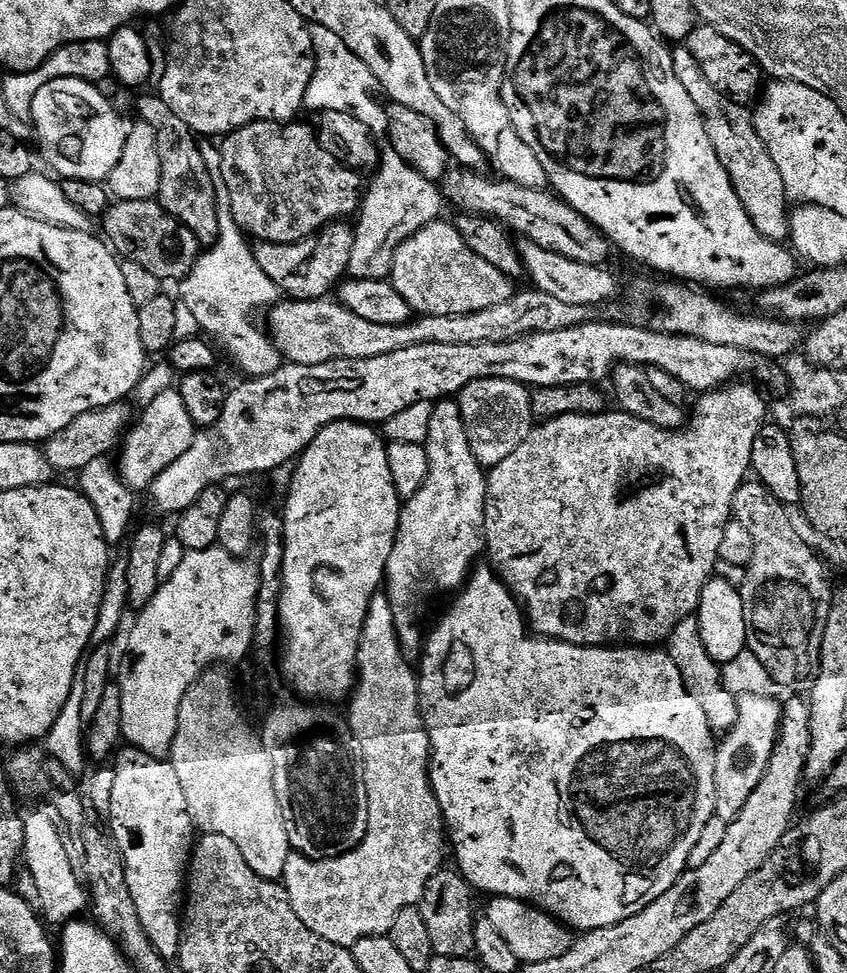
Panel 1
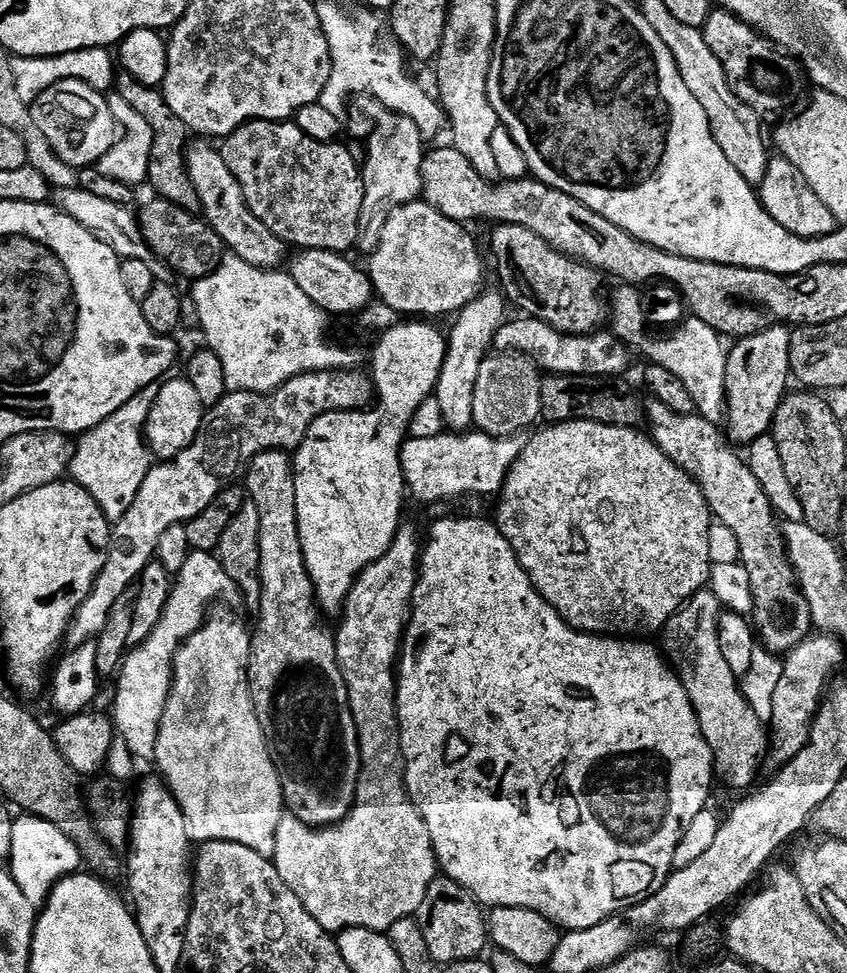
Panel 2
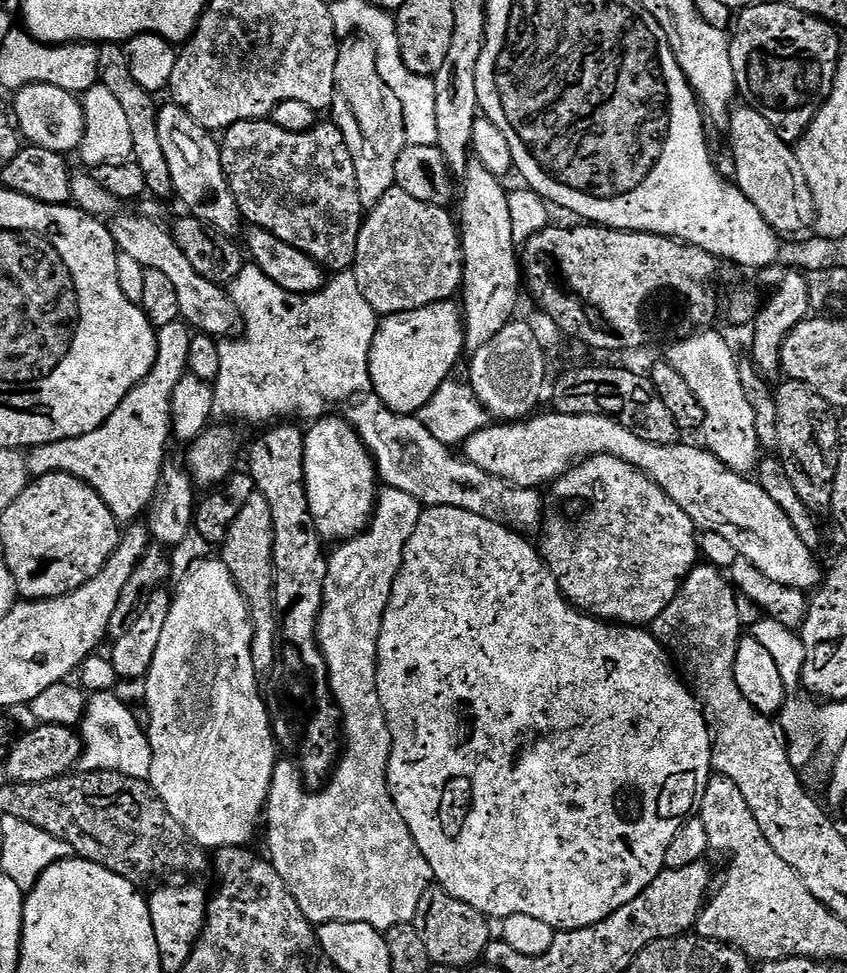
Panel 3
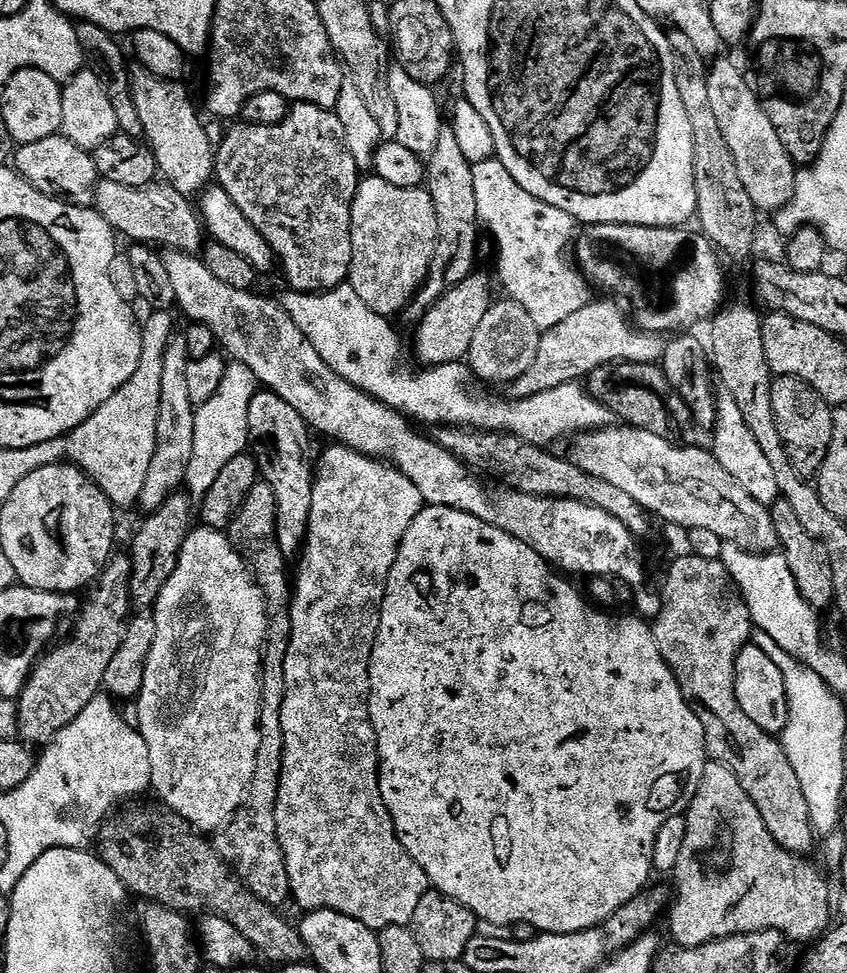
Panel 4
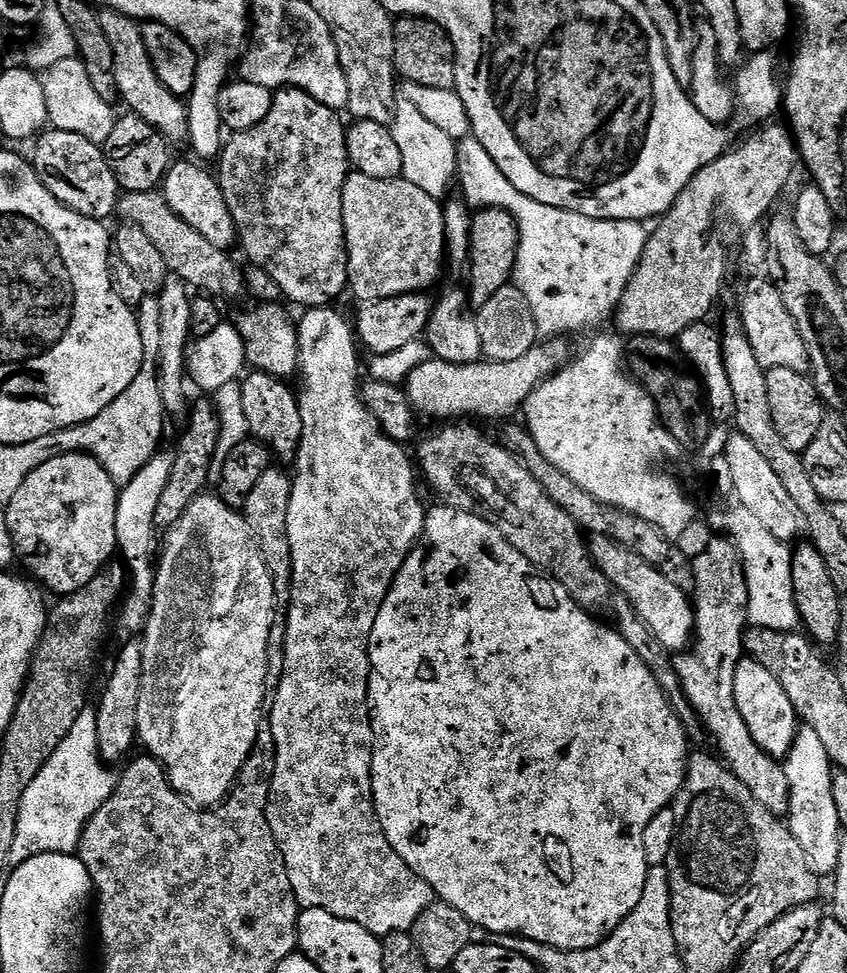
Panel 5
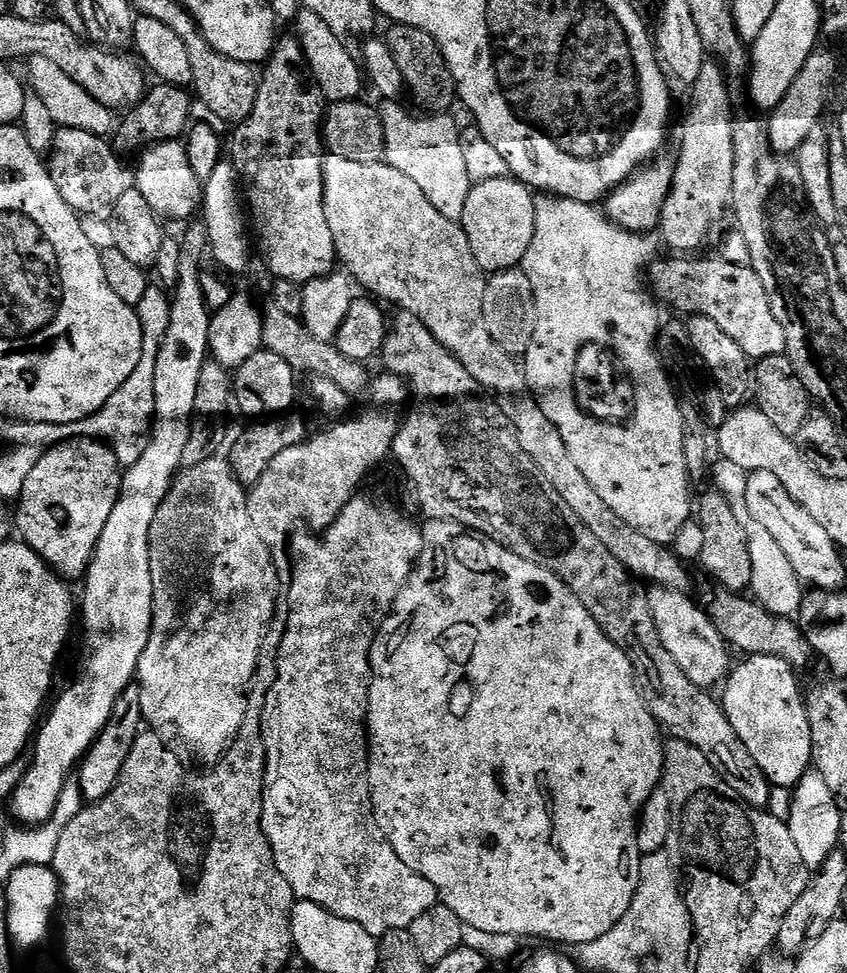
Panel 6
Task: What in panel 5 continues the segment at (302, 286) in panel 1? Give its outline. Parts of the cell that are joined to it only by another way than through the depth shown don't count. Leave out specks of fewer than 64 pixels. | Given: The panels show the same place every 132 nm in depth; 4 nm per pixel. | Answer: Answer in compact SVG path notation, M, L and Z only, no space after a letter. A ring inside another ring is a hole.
M104 10L99 17L102 30L110 42L110 50L114 50L114 78L119 99L128 103L129 113L141 116L150 122L150 126L157 128L169 145L183 145L188 139L188 105L181 97L166 90L166 86L162 86L148 57L141 25L121 12Z

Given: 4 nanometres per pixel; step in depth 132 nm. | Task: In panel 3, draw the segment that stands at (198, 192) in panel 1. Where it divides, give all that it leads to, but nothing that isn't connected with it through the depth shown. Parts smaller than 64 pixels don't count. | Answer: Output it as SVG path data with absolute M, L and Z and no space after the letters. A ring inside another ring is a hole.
M119 43L99 45L98 64L100 66L99 83L114 94L114 99L122 106L122 111L126 113L126 118L130 122L130 135L134 138L134 150L132 155L138 170L142 170L142 175L146 178L148 192L153 197L171 197L172 179L170 178L170 166L166 162L166 153L162 150L162 142L158 142L158 104L155 104L153 93L142 90L134 78L134 73L130 71L130 58L127 51Z

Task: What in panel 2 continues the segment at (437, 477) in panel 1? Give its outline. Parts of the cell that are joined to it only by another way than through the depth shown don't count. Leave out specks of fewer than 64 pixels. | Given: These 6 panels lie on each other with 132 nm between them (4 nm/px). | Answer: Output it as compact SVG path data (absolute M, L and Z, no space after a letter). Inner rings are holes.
M481 291L463 310L455 313L456 325L446 336L448 349L442 362L442 374L438 374L434 399L438 402L438 410L442 410L445 429L452 434L463 434L474 425L474 386L478 386L478 370L482 370L482 362L489 355L492 339L506 323L503 291L488 291Z

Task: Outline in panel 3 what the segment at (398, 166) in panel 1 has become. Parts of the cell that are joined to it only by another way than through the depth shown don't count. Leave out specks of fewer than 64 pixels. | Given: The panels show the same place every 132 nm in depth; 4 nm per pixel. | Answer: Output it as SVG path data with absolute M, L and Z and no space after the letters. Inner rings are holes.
M348 38L338 50L338 66L334 66L334 98L330 109L331 123L342 130L342 138L346 138L346 146L350 150L350 158L354 162L354 170L358 178L358 194L365 209L371 210L385 194L396 187L394 166L398 166L398 154L407 148L406 122L402 102L386 82L378 74L378 58L374 54L374 46L363 38Z

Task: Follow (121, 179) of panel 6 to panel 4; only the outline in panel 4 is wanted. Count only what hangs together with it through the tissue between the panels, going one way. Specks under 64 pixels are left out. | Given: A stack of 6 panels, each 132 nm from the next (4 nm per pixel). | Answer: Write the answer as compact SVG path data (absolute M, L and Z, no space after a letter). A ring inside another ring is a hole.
M62 134L42 138L42 142L19 145L14 153L14 167L26 182L30 182L30 186L56 200L86 208L96 199L98 177L93 153L87 148L74 146L74 142Z

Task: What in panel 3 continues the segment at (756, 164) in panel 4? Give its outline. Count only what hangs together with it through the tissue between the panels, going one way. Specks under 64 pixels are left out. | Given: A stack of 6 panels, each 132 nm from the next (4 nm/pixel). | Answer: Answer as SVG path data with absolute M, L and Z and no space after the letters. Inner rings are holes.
M737 107L730 117L726 131L732 135L732 156L736 159L736 187L754 202L754 206L758 206L762 218L766 218L766 222L777 233L804 232L807 228L809 231L816 223L816 207L793 145L778 138L770 122L762 118L757 108Z

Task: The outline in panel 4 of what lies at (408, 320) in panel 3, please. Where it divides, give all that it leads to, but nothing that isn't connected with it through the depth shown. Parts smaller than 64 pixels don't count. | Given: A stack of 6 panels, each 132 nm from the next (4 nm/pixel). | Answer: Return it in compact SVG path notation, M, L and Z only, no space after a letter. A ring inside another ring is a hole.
M473 271L461 284L454 286L454 290L444 294L419 324L415 325L416 356L421 360L421 365L461 362L467 357L470 342L474 342L474 330L478 330L478 322L482 322L494 303L493 297L488 297L492 292L492 284L494 288L493 277L480 271Z

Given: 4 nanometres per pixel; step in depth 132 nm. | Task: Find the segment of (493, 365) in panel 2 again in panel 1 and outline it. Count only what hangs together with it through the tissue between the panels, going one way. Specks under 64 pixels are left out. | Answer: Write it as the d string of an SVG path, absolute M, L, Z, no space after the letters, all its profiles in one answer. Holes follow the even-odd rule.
M486 378L470 382L458 393L458 399L462 422L466 426L466 438L470 438L470 450L474 450L474 458L478 458L480 467L485 470L510 458L510 454L514 454L514 450L526 442L533 430L532 394L517 380Z

